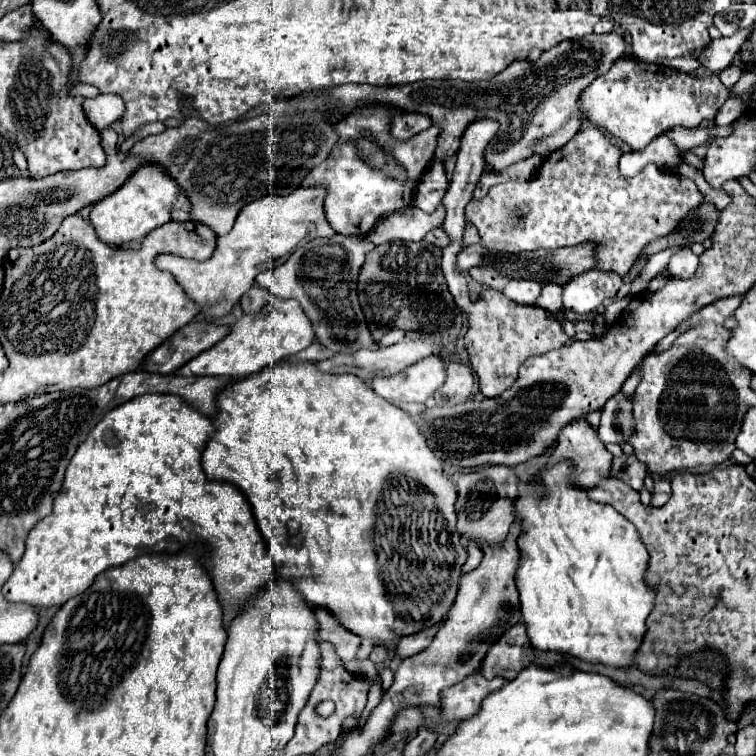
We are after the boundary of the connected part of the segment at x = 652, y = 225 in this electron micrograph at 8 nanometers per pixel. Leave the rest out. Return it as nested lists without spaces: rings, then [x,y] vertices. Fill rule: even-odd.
[[[586,127],[562,149],[548,155],[532,181],[500,183],[484,199],[470,201],[466,219],[478,229],[482,245],[458,253],[458,271],[480,265],[482,249],[520,253],[596,243],[598,267],[624,277],[644,245],[670,235],[682,217],[700,205],[702,195],[692,179],[662,171],[656,165],[648,165],[640,175],[626,179],[618,173],[620,155],[622,151],[600,129]]]

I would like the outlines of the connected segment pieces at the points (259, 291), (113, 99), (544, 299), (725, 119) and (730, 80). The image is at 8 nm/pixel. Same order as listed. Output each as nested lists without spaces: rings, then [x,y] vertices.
[[[254,283],[254,285],[242,295],[240,303],[242,303],[244,313],[252,313],[252,311],[256,311],[256,309],[262,309],[262,305],[268,303],[270,299],[272,299],[270,291],[268,291],[268,289],[262,289],[260,285]]]
[[[100,93],[92,99],[84,99],[84,111],[90,123],[102,131],[124,115],[126,105],[124,99],[116,93]]]
[[[546,283],[542,287],[542,293],[540,293],[536,305],[540,305],[542,309],[546,309],[552,315],[558,315],[562,311],[562,305],[560,305],[560,285]]]
[[[728,97],[726,99],[726,103],[720,107],[720,111],[716,113],[716,117],[714,117],[714,125],[716,127],[724,127],[724,125],[728,125],[728,123],[732,123],[732,121],[736,121],[736,117],[740,117],[740,113],[744,113],[742,109],[744,109],[746,105],[744,105],[744,101],[740,99],[740,97]]]
[[[730,65],[730,67],[728,67],[728,69],[724,69],[718,77],[720,77],[720,81],[730,89],[730,87],[740,79],[740,69],[738,69],[736,65]]]

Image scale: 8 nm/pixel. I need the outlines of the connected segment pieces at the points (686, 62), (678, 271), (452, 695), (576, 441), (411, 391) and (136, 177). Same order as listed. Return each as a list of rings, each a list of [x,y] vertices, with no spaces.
[[[680,57],[680,59],[676,59],[676,61],[664,61],[668,67],[674,67],[674,69],[678,69],[678,71],[686,71],[686,73],[690,73],[690,71],[694,71],[694,69],[698,69],[700,65],[698,65],[698,61],[696,61],[696,57]]]
[[[690,249],[676,253],[668,263],[670,275],[678,279],[690,279],[696,273],[696,269],[698,269],[698,257]]]
[[[476,673],[460,681],[460,685],[452,685],[452,689],[442,693],[442,721],[462,721],[476,715],[486,695],[500,689],[504,683],[504,677],[494,677],[488,681]]]
[[[586,417],[572,421],[560,431],[554,455],[546,465],[562,459],[572,459],[576,463],[576,485],[586,489],[594,487],[600,479],[610,477],[612,473],[612,453],[600,439],[598,429],[592,427]]]
[[[440,355],[426,357],[392,377],[372,379],[372,389],[388,401],[426,403],[446,381],[446,363]]]
[[[144,163],[126,179],[124,185],[120,185],[114,193],[92,205],[90,221],[104,243],[124,245],[134,239],[146,237],[156,227],[168,223],[170,211],[178,195],[178,183],[166,173],[166,169],[160,163]]]

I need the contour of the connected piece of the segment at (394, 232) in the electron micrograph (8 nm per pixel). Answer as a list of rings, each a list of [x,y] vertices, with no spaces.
[[[413,206],[396,211],[376,223],[376,227],[368,233],[368,239],[374,245],[382,245],[386,241],[422,241],[424,235],[436,227],[440,227],[446,219],[444,206],[428,215]]]

